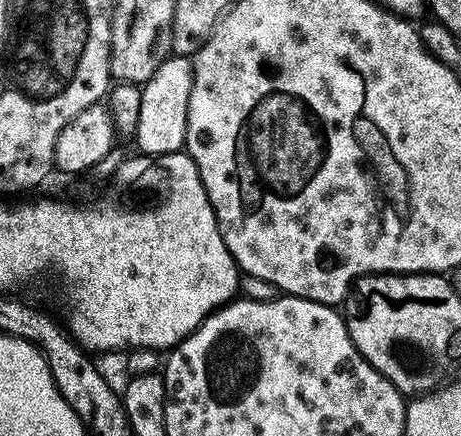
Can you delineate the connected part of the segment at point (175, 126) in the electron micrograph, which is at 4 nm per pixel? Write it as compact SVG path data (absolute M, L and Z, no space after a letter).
M169 57L153 68L151 77L142 87L140 125L136 144L143 156L161 157L177 155L186 151L188 137L188 111L192 105L194 85L194 59L190 57Z

